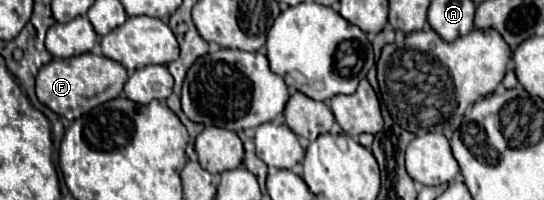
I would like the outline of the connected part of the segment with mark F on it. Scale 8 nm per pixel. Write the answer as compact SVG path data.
M82 53L70 59L52 59L48 65L42 65L40 73L36 75L36 95L54 113L66 117L68 121L74 121L96 105L120 97L126 81L128 73L118 61L112 61L104 55Z

